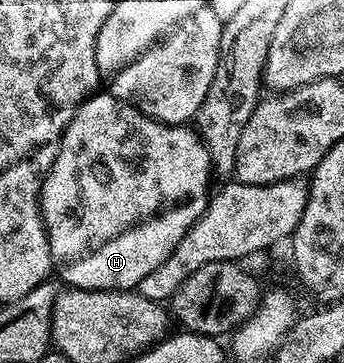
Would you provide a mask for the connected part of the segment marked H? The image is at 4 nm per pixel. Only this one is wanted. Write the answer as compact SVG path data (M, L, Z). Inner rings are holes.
M107 90L88 96L80 104L69 126L63 132L63 140L59 143L59 153L53 166L44 176L43 190L39 193L39 207L43 210L43 225L47 227L47 237L51 247L51 263L57 276L59 272L58 279L64 285L96 292L131 290L139 285L141 278L145 278L145 274L153 274L153 270L157 270L161 262L169 259L173 250L185 238L187 231L203 217L203 213L209 207L207 183L211 180L211 172L213 173L213 159L202 135L194 127L192 128L187 124L163 124L152 116L144 114L140 108L129 101L111 95Z

